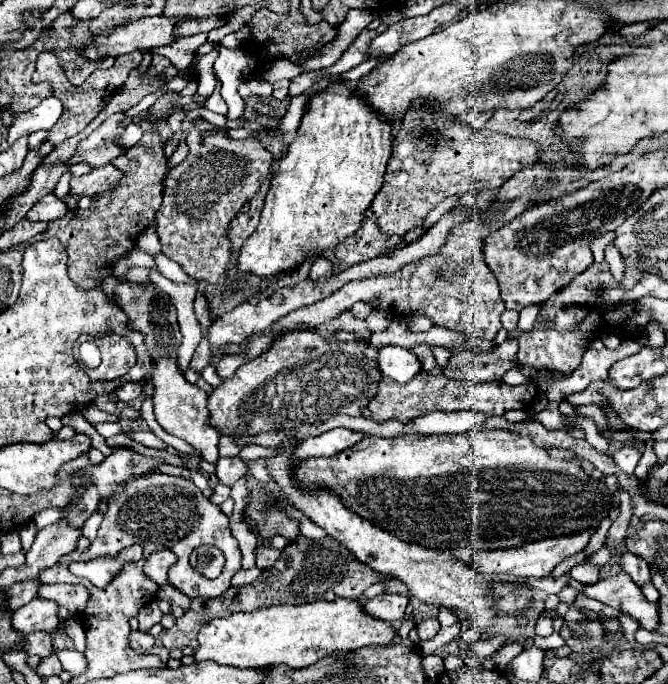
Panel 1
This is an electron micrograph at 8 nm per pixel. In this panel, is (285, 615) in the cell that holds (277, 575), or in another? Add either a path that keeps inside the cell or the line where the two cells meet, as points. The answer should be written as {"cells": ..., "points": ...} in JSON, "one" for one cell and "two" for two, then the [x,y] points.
{"cells":"two","points":[[230,615],[238,612],[254,612],[254,610],[268,606],[300,605],[317,602],[318,600],[334,601],[338,599]]}

